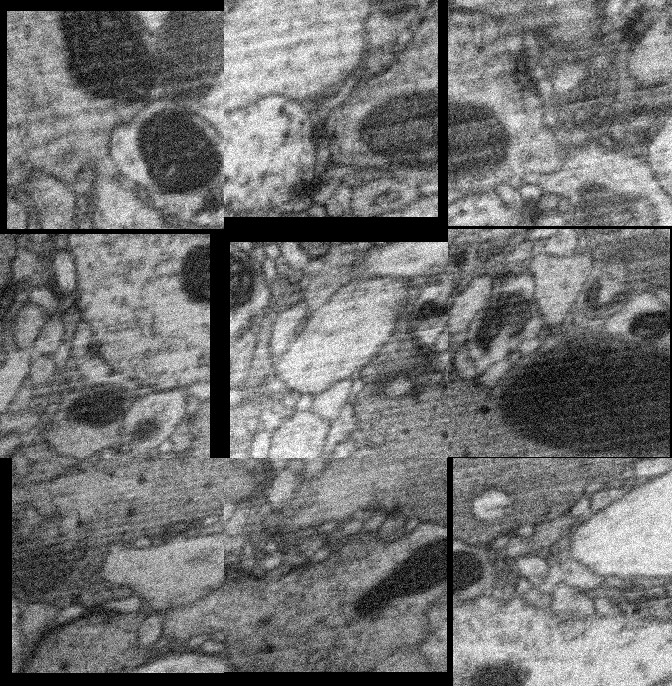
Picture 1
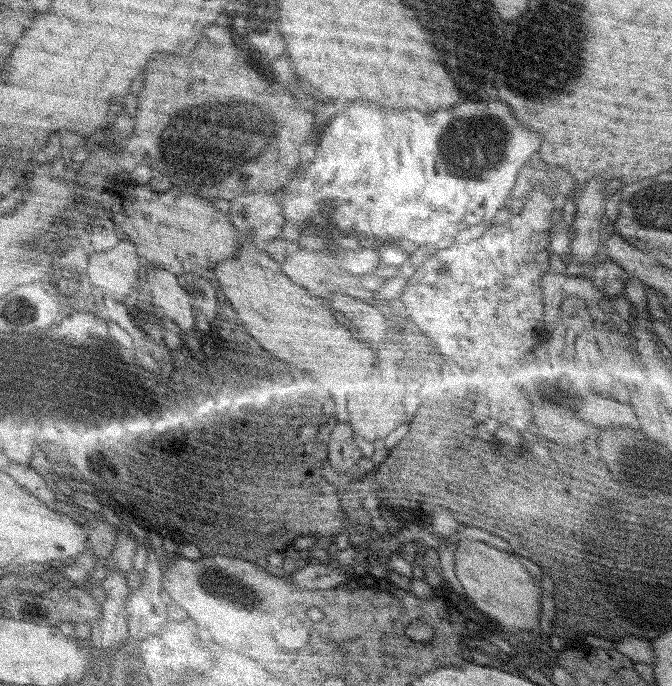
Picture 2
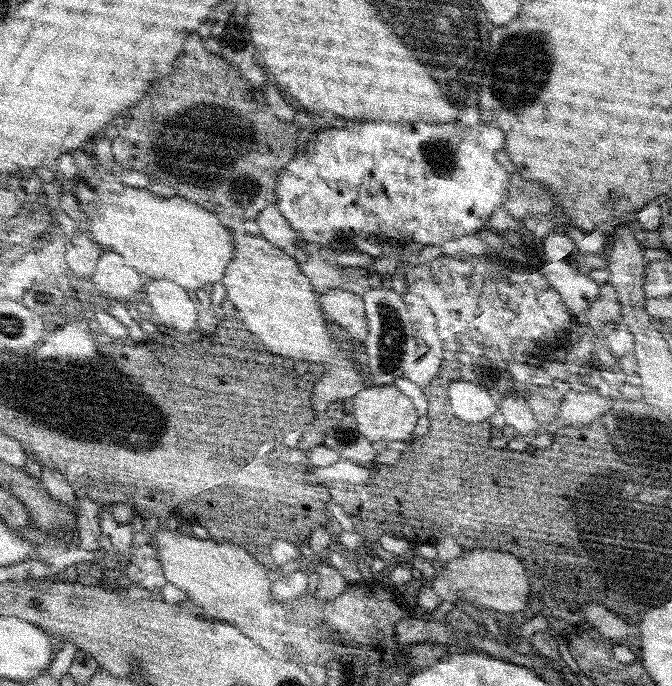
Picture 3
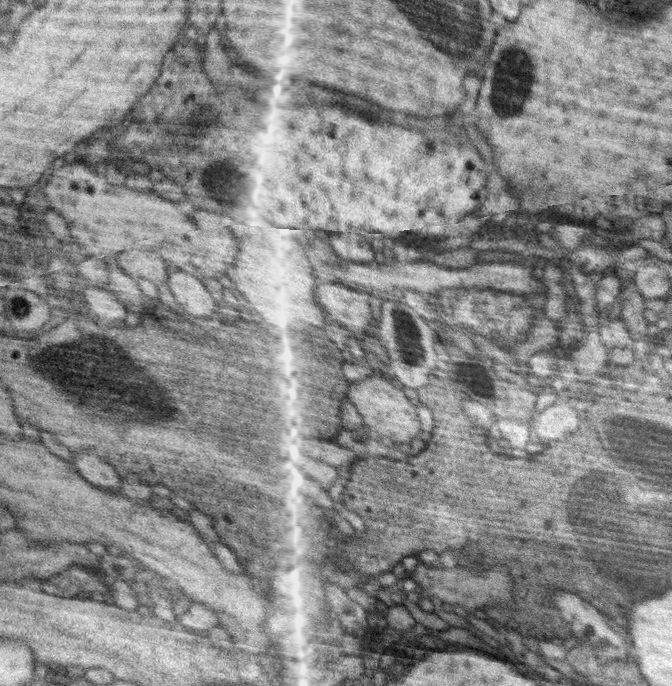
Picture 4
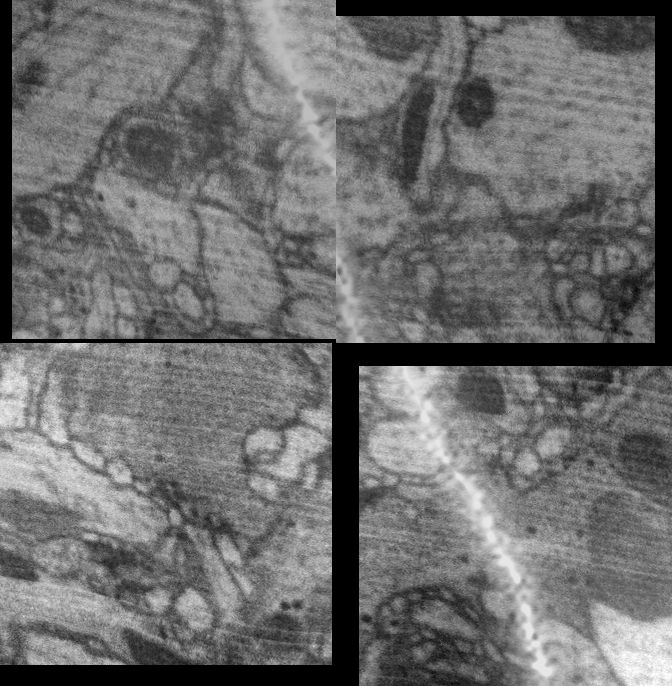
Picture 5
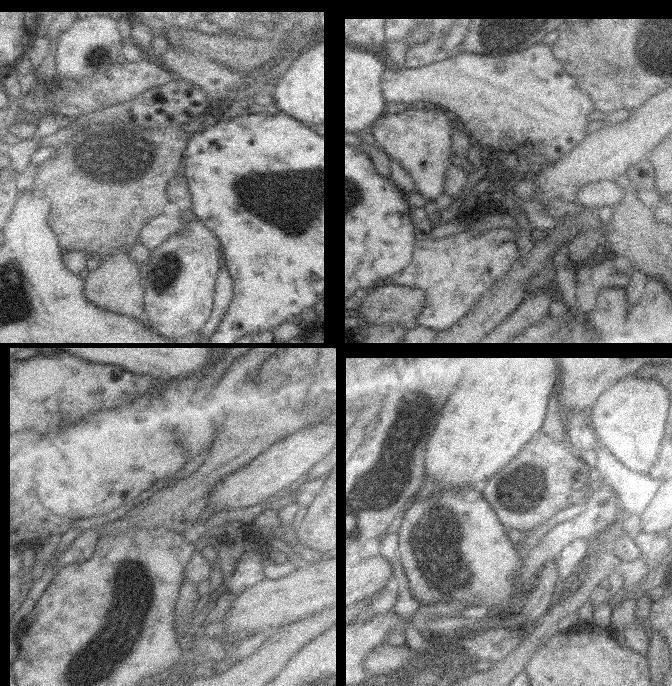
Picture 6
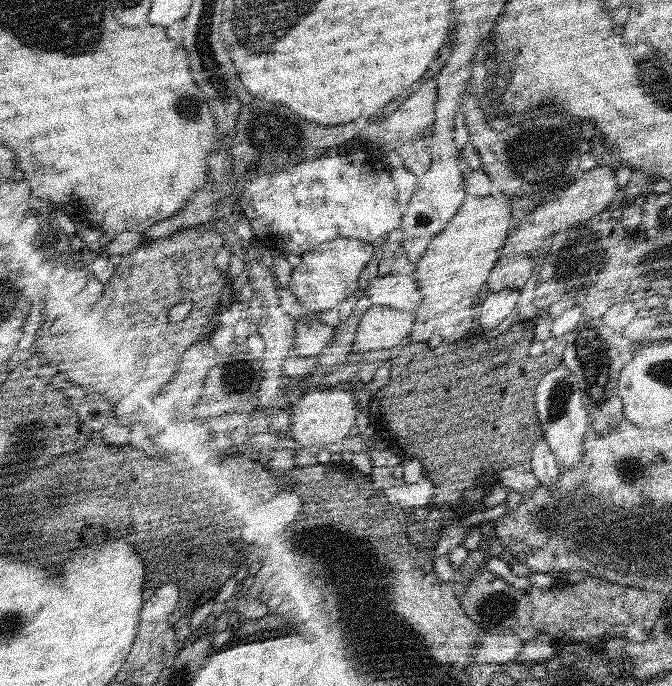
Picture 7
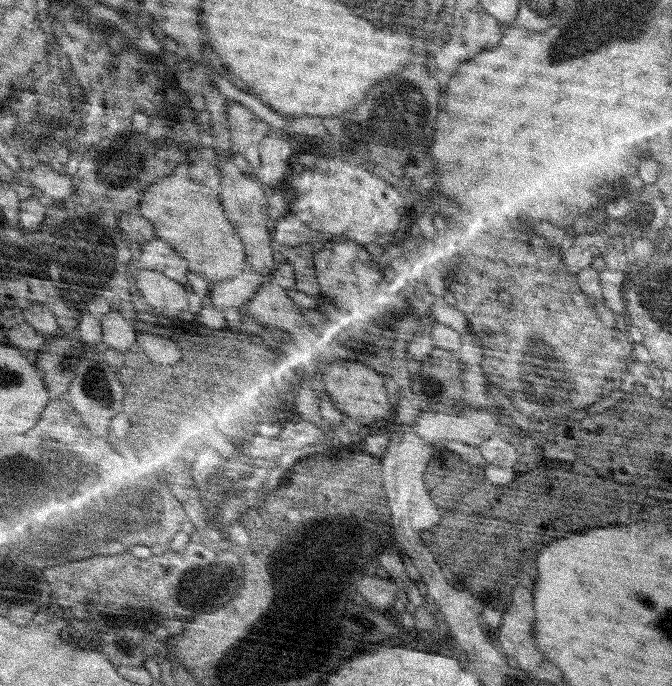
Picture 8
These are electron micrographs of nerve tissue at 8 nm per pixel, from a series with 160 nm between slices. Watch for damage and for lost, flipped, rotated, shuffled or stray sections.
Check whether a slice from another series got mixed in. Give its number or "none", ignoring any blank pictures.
6

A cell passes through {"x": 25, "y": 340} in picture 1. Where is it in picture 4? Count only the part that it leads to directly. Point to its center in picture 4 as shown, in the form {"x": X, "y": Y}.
{"x": 653, "y": 283}

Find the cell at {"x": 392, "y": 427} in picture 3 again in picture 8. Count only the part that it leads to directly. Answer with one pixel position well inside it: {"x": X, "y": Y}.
{"x": 361, "y": 394}

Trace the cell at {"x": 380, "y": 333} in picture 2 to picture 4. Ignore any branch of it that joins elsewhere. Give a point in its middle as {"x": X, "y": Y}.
{"x": 351, "y": 308}

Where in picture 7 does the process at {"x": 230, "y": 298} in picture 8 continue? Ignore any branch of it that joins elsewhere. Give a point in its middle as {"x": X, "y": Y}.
{"x": 399, "y": 292}

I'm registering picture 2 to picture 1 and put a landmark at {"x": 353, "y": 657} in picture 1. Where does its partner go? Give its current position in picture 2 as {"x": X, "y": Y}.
{"x": 324, "y": 676}

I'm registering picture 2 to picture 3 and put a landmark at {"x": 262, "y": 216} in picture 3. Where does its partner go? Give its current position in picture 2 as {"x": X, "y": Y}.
{"x": 244, "y": 208}

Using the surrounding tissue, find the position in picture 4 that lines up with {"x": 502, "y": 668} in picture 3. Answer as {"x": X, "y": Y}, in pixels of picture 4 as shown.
{"x": 508, "y": 668}

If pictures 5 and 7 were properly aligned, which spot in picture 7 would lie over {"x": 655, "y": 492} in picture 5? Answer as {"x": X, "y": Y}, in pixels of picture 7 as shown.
{"x": 26, "y": 462}

